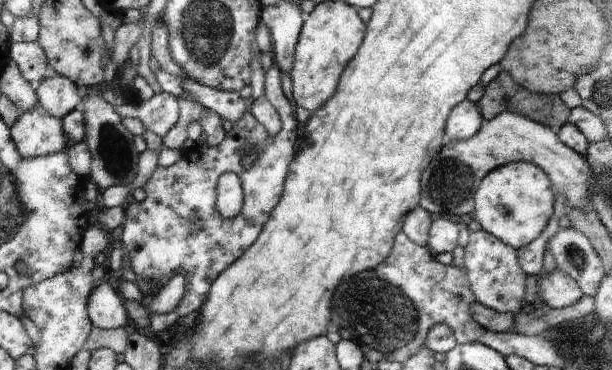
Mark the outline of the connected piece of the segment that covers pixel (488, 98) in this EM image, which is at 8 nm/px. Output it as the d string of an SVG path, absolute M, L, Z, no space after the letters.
M505 70L501 71L489 84L484 86L483 96L479 99L477 105L481 109L485 120L492 119L503 111L516 112L555 130L563 127L567 122L567 118L571 118L569 108L563 104L563 100L559 98L559 95L531 92L518 85Z

